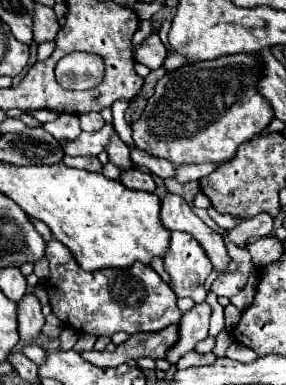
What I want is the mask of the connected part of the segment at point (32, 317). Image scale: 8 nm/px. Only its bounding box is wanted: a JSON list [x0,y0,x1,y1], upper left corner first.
[17,293,45,343]

